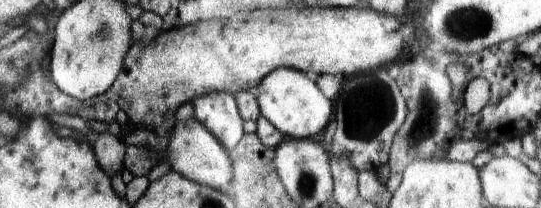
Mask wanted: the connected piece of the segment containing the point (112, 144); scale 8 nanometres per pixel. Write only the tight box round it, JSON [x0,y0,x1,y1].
[94,129,127,178]

